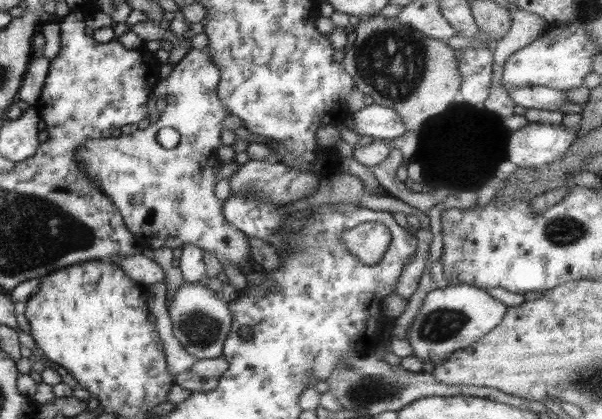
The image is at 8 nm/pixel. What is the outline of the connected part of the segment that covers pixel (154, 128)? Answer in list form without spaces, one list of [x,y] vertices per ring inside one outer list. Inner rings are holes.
[[[191,48],[191,50],[173,67],[166,79],[161,79],[153,90],[154,98],[166,97],[168,106],[160,119],[146,129],[138,129],[131,135],[88,140],[76,150],[74,157],[87,176],[97,183],[100,191],[106,194],[122,215],[125,226],[137,239],[139,246],[149,248],[182,247],[194,244],[200,249],[209,251],[218,258],[222,265],[233,264],[243,270],[257,267],[251,255],[247,235],[224,219],[222,207],[224,202],[214,195],[214,185],[218,182],[214,176],[223,165],[219,157],[221,141],[221,124],[230,116],[226,105],[218,99],[218,83],[221,79],[218,64],[213,62],[209,49]],[[161,127],[172,127],[180,134],[180,143],[174,149],[164,149],[157,141]]]

